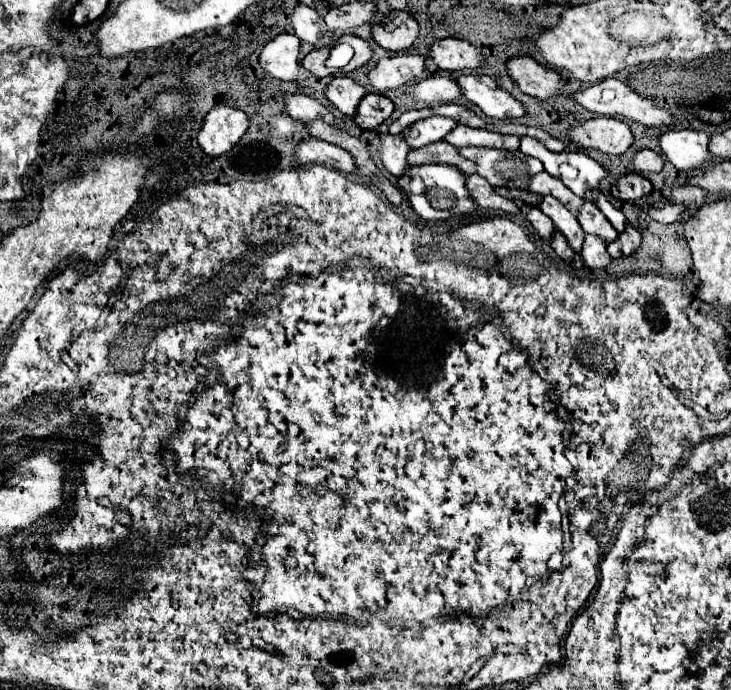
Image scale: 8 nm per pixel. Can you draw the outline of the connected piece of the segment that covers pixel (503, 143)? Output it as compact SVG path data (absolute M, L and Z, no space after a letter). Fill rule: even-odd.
M455 126L445 140L455 146L485 146L485 148L503 148L503 150L517 150L519 148L519 136L495 134L479 128L469 128L469 126Z

